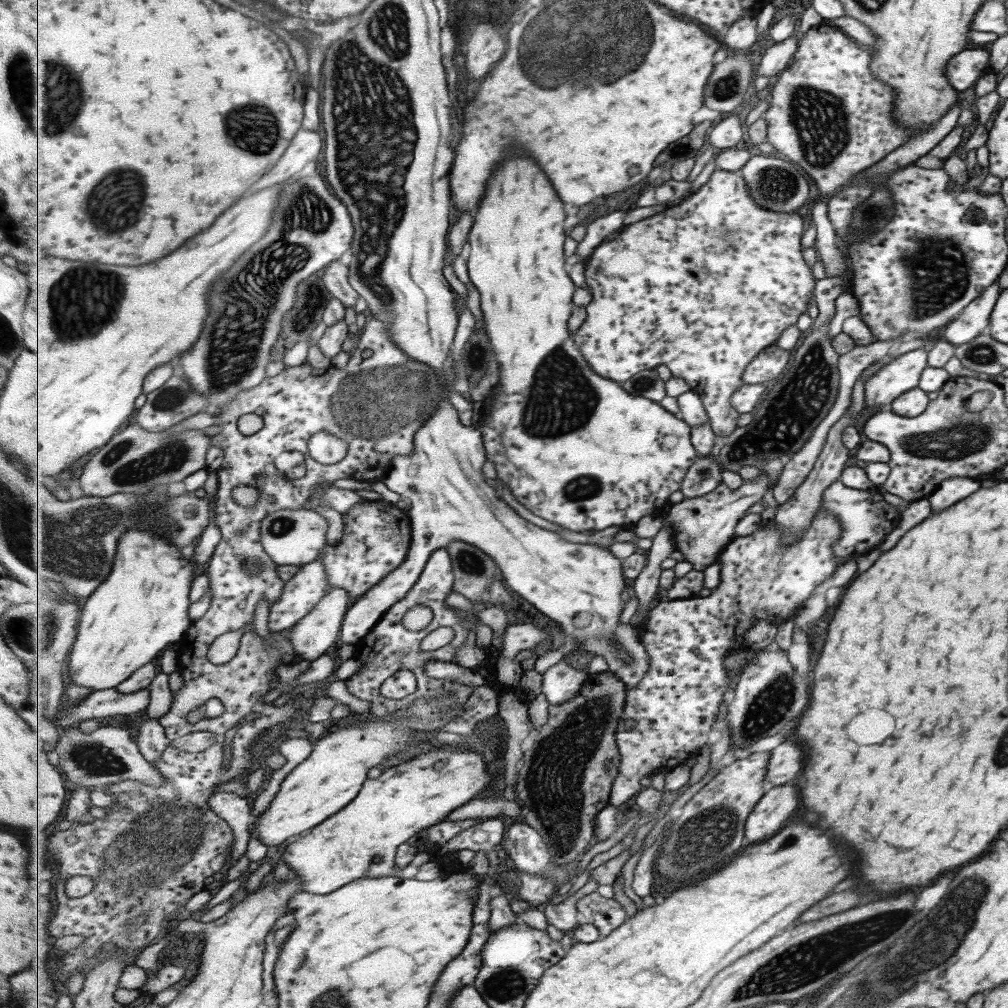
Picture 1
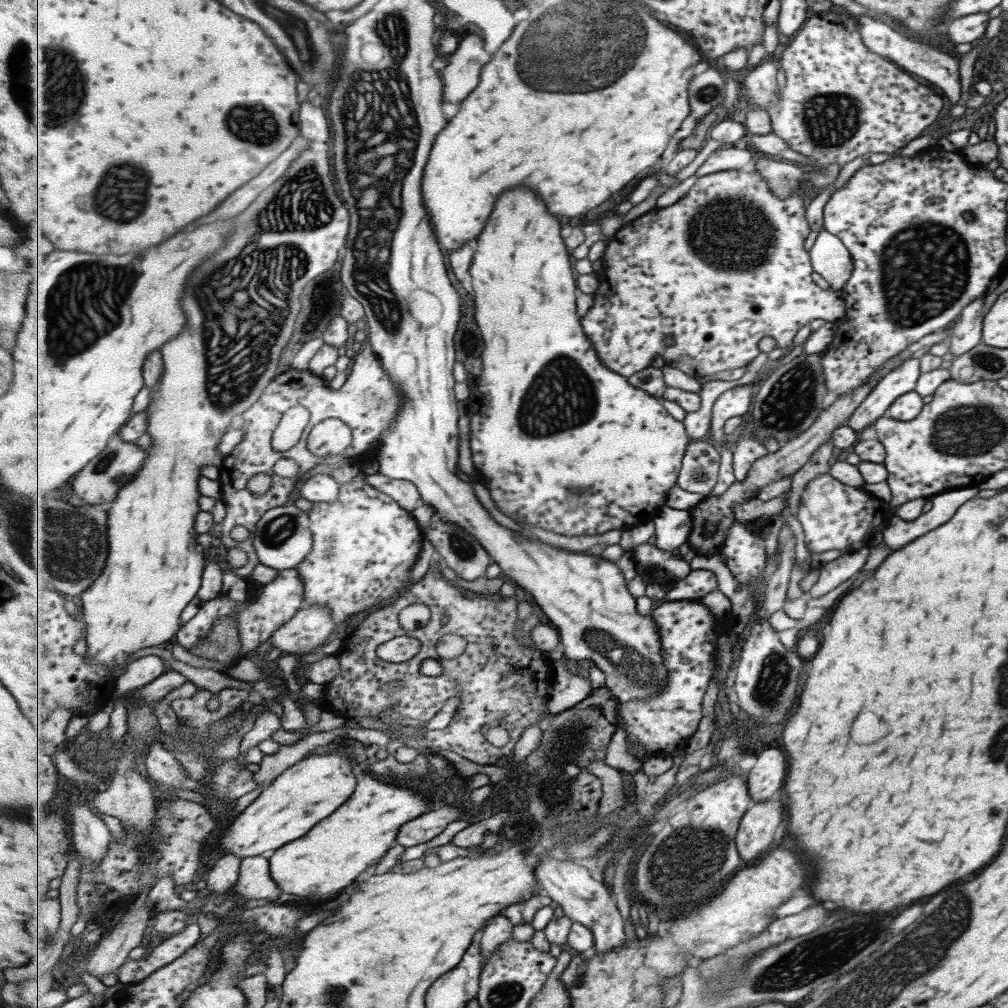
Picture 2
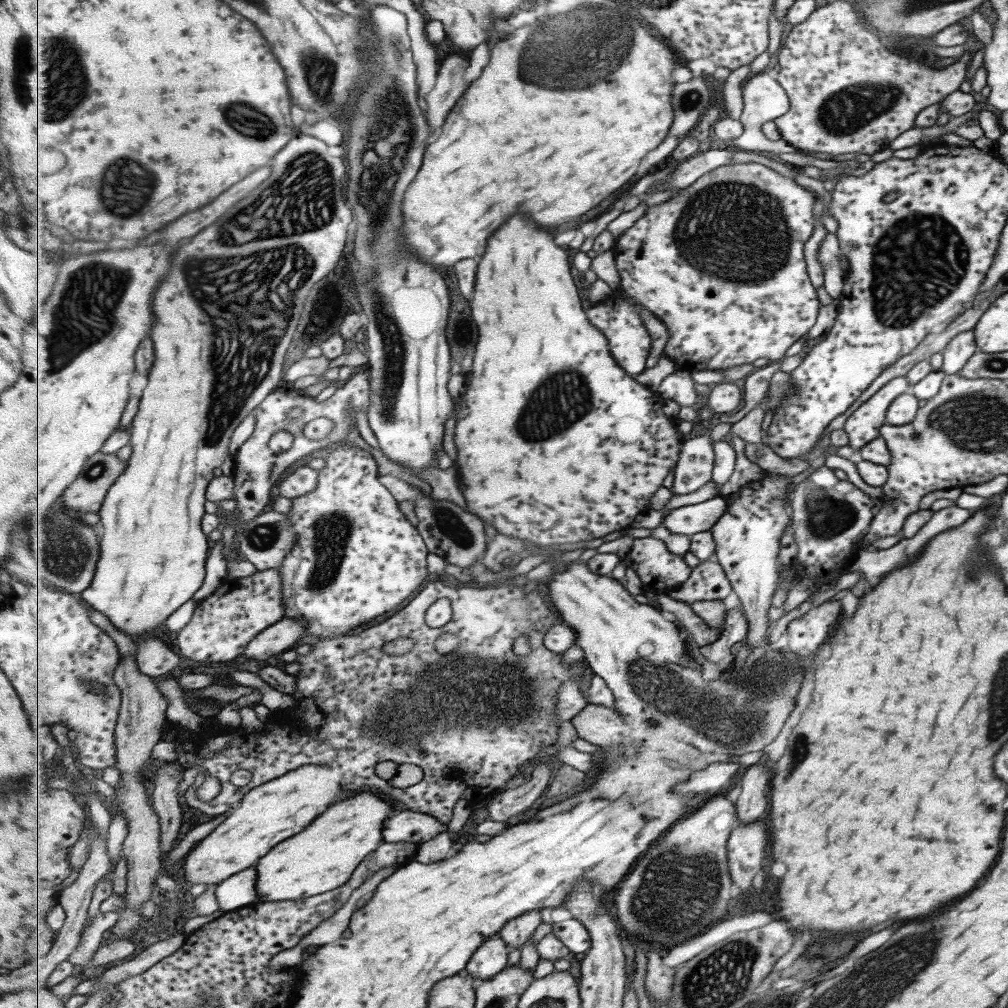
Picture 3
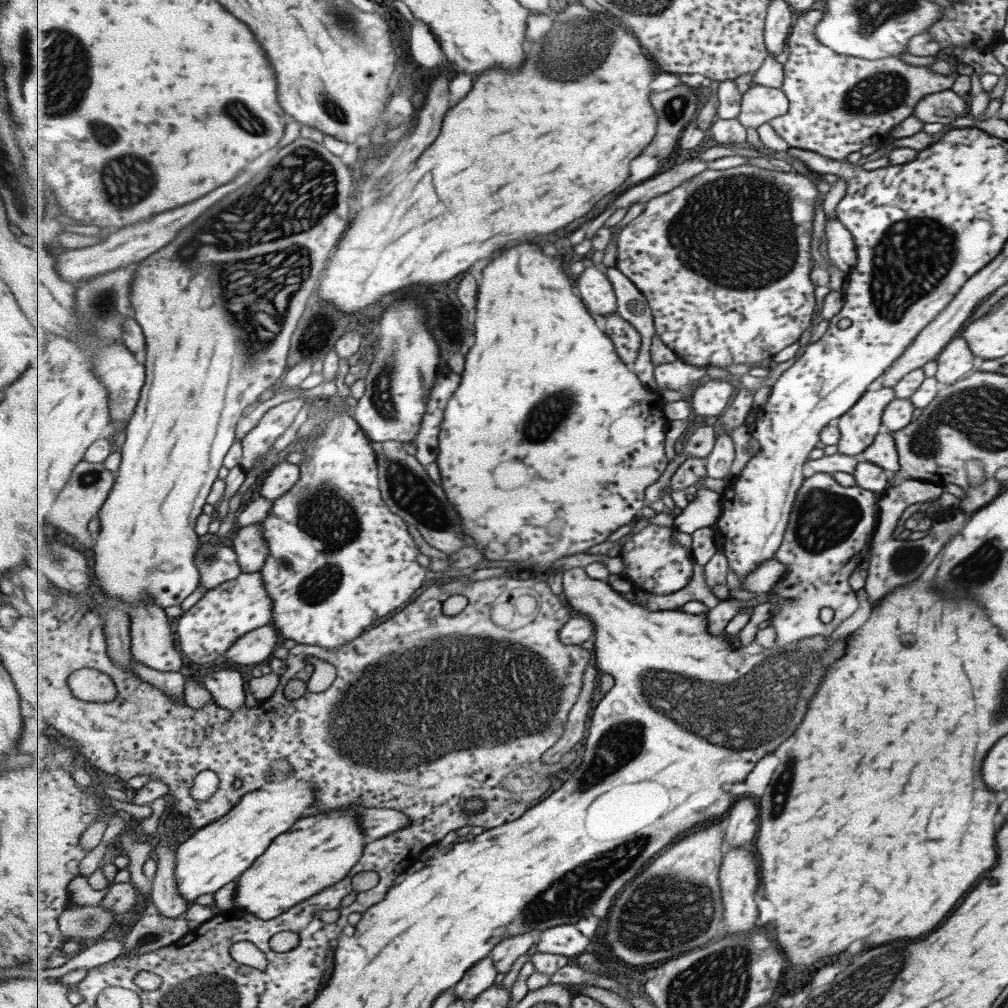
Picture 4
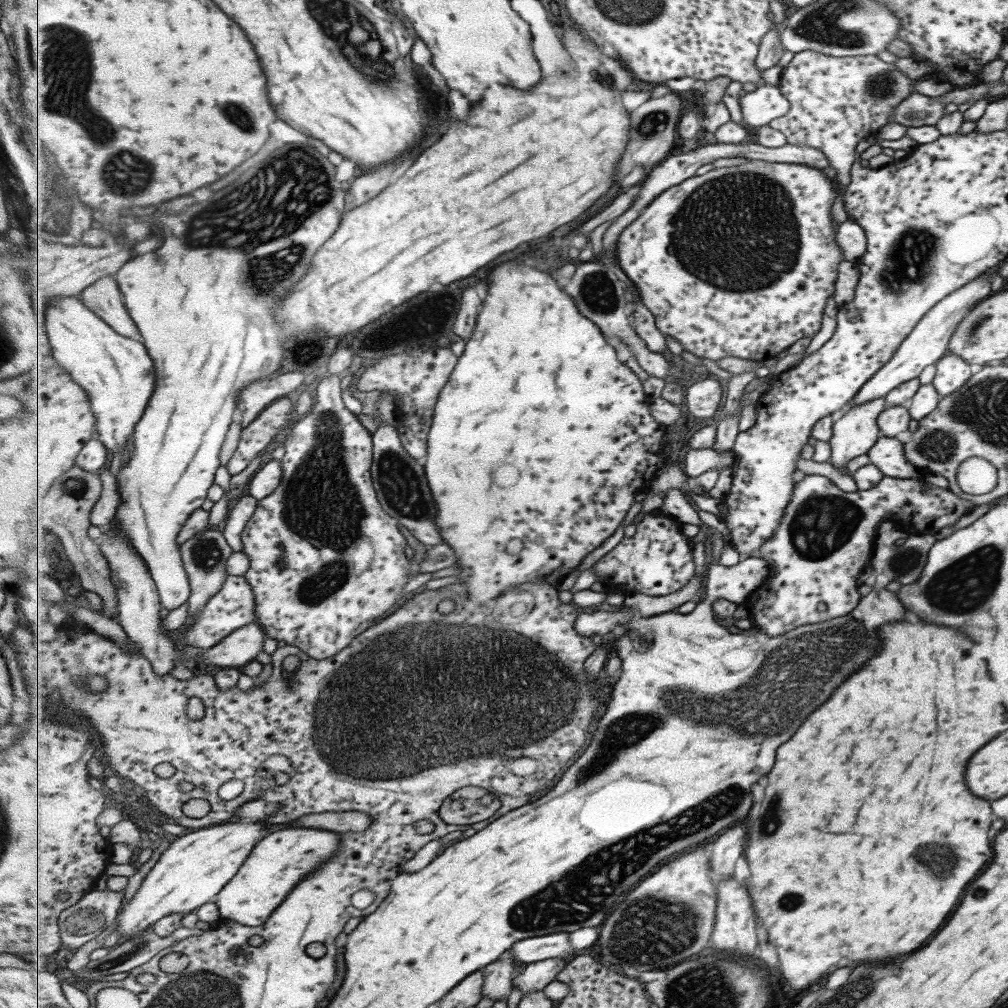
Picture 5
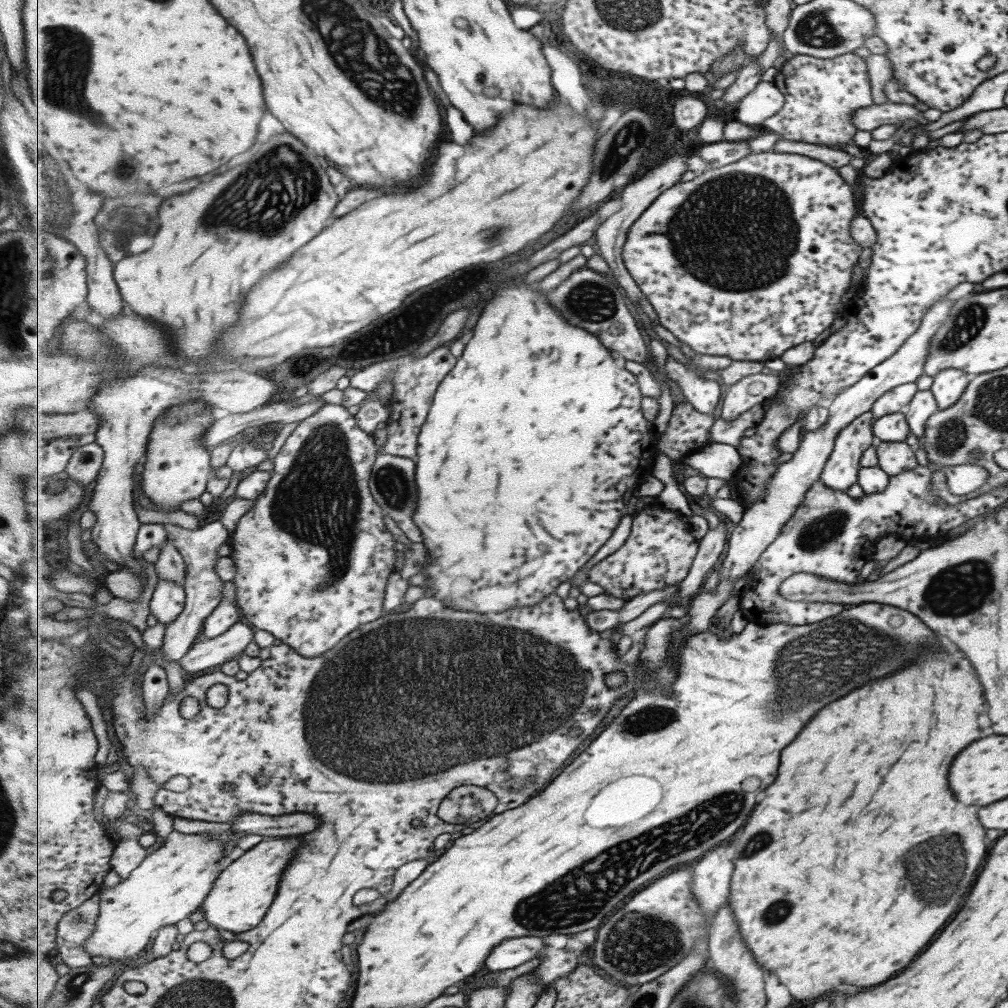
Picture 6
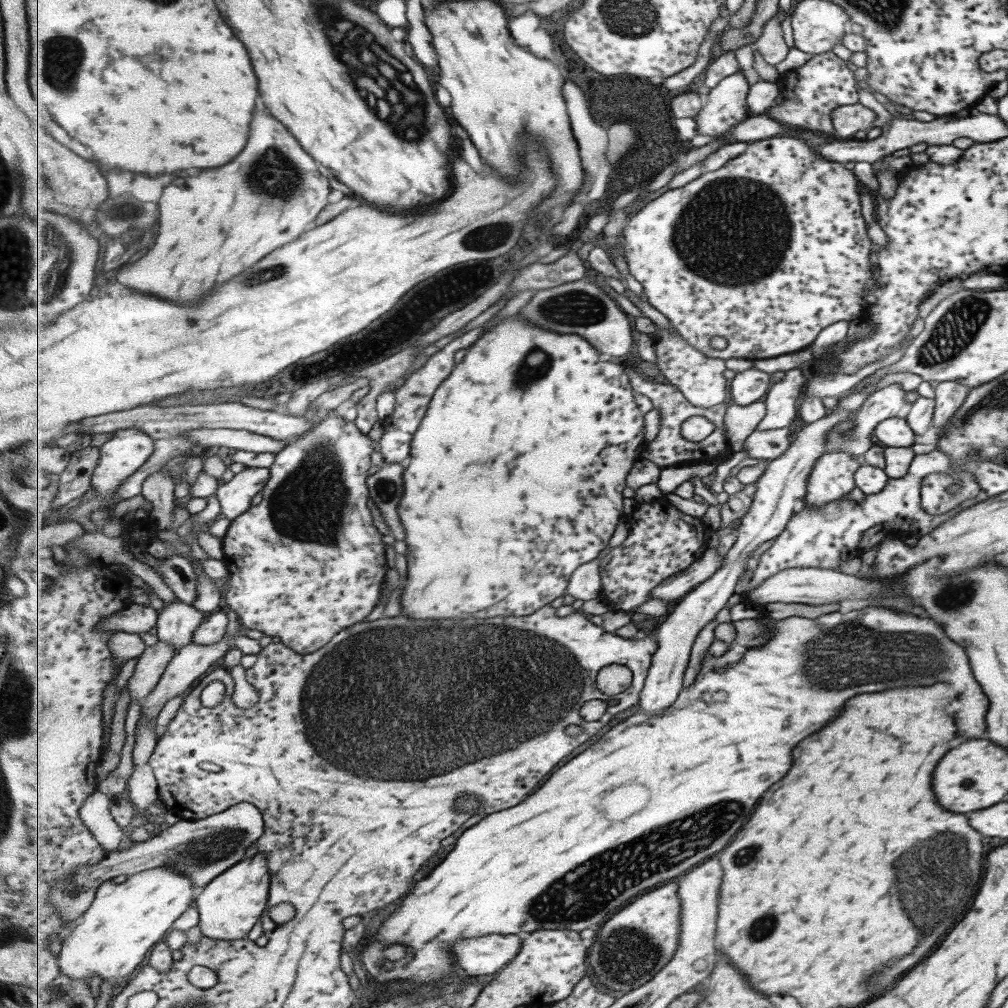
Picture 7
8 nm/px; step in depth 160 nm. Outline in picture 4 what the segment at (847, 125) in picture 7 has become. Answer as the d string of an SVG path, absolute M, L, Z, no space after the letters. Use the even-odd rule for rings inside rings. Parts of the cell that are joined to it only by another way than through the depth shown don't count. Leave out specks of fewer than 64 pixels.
M951 89L929 94L913 107L913 116L925 123L949 123L958 116L966 115L967 101L959 97Z

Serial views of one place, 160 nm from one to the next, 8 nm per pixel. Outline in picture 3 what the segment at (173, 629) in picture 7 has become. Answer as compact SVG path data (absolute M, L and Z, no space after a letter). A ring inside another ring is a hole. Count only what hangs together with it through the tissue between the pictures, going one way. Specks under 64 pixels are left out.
M307 134L293 138L279 152L271 178L257 192L251 192L219 222L205 228L177 252L171 274L155 294L155 314L159 320L152 328L151 338L156 359L131 423L133 451L126 471L110 488L99 513L102 552L96 576L91 587L80 594L127 636L143 638L161 628L173 612L194 599L206 581L211 546L202 530L202 521L206 516L206 492L215 478L213 470L229 458L235 428L281 386L281 376L287 376L283 374L285 354L297 332L305 298L319 280L335 270L343 256L347 230L353 222L343 196L345 176L345 160L331 156L323 140Z

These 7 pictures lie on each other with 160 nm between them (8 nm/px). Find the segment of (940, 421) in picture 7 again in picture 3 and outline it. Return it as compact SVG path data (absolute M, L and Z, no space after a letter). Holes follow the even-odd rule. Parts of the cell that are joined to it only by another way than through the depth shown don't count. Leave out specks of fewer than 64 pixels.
M973 330L956 334L941 350L942 365L939 370L946 375L956 374L973 354L973 351L977 350L978 348L973 340Z

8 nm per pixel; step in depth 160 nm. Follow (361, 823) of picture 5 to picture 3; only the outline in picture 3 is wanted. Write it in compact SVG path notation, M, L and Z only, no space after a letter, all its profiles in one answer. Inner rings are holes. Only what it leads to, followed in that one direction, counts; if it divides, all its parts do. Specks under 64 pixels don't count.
M400 811L386 820L387 826L383 832L385 842L415 842L422 845L437 838L442 832L447 832L435 815L415 811Z

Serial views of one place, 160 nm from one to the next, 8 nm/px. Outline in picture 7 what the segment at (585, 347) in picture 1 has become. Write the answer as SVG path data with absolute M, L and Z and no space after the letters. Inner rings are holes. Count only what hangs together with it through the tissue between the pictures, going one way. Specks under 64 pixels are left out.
M773 137L749 143L747 152L744 152L741 156L737 156L733 160L727 162L727 164L719 169L719 171L705 173L701 178L697 178L697 180L682 186L681 188L674 188L673 190L667 190L664 193L661 193L661 196L658 196L653 201L649 201L629 220L628 225L624 228L623 241L630 274L643 286L645 299L655 309L661 312L669 322L671 322L672 326L678 331L678 334L680 334L685 340L688 340L695 348L706 353L707 356L719 357L723 360L729 360L729 358L748 358L756 361L759 359L775 358L782 354L789 354L796 350L809 347L810 344L814 342L814 339L822 328L829 327L830 324L838 323L839 321L849 322L853 319L859 319L859 317L864 314L865 310L869 308L869 304L863 299L863 294L866 293L867 289L877 289L877 284L873 285L873 282L875 282L873 280L875 279L871 276L871 269L869 269L869 265L873 264L869 256L869 254L871 254L869 249L871 248L872 243L868 239L866 224L863 222L861 212L859 211L859 190L857 190L859 186L857 186L857 184L863 185L861 182L857 182L857 178L855 178L849 170L845 170L845 168L841 166L841 163L823 159L817 154L817 152L814 152L814 149L807 146L805 141L795 139L794 137ZM715 336L722 336L726 339L726 347L724 349L717 350L711 346L711 340L713 340Z

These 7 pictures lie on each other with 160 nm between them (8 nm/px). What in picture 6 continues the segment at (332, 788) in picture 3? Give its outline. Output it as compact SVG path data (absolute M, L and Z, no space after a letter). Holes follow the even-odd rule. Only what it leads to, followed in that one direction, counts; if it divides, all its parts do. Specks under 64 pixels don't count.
M173 829L163 845L149 854L127 880L121 880L117 886L105 885L99 893L102 898L100 914L96 931L86 942L86 951L91 956L104 956L110 958L111 962L123 963L128 967L133 958L147 948L147 944L152 944L151 940L160 929L177 924L202 908L223 869L224 852L226 844L221 839L208 839L199 834L184 835Z

